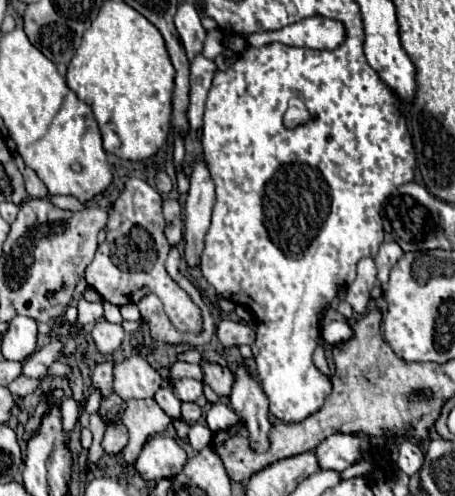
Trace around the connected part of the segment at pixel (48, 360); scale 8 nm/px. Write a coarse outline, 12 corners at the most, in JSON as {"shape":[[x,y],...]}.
{"shape":[[52,341],[22,363],[22,375],[44,377],[60,353]]}

